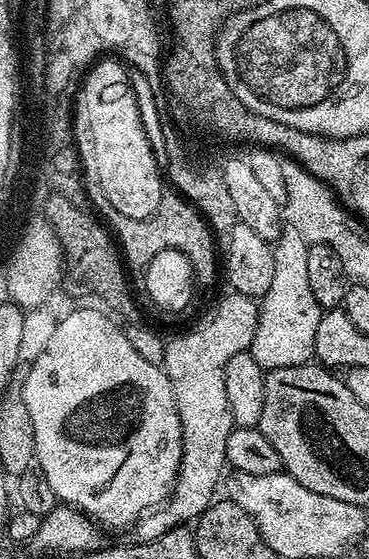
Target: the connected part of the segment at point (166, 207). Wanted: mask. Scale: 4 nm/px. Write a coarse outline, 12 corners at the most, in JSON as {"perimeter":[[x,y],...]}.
{"perimeter":[[175,191],[152,217],[109,213],[126,268],[181,251],[196,286],[221,273],[216,234]]}

